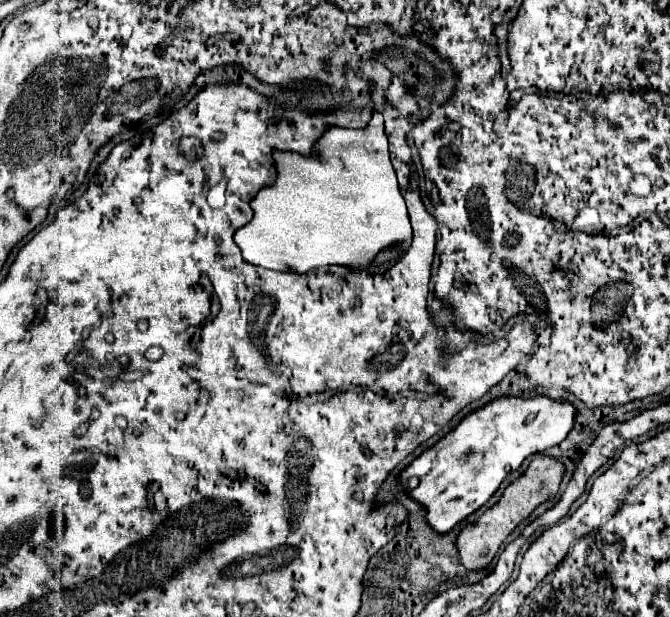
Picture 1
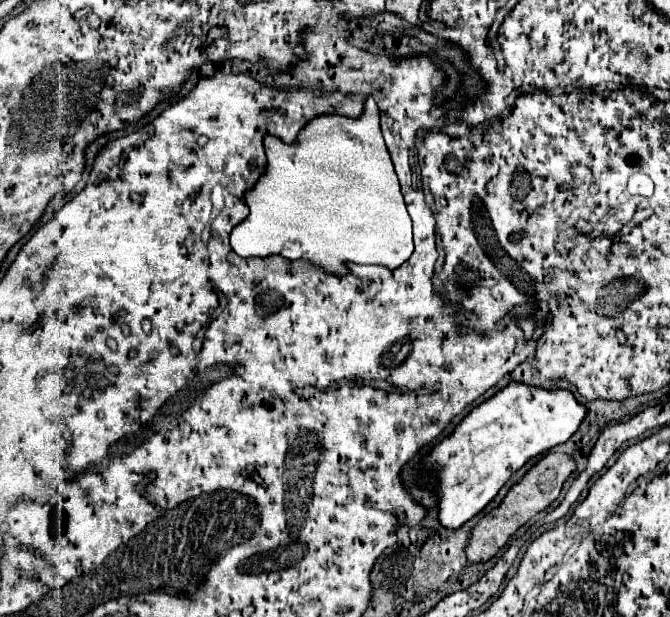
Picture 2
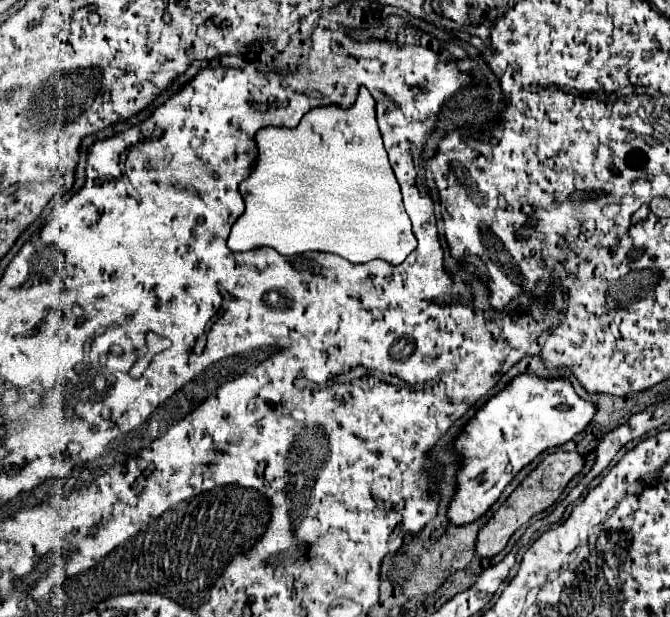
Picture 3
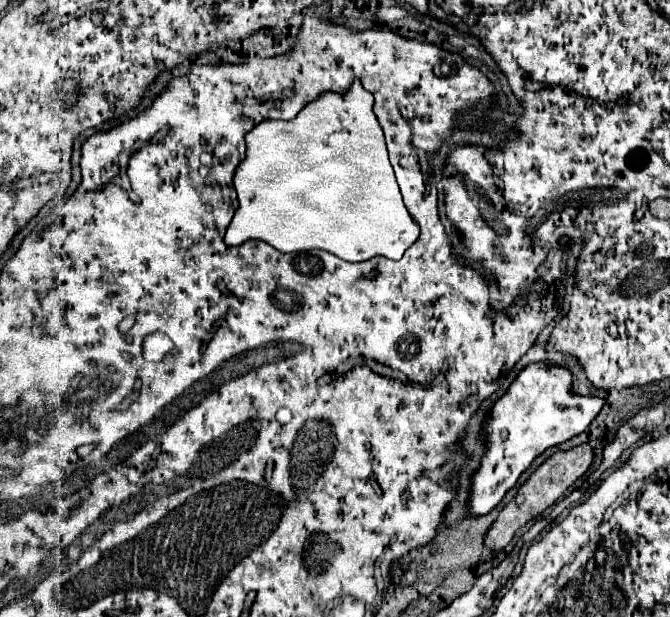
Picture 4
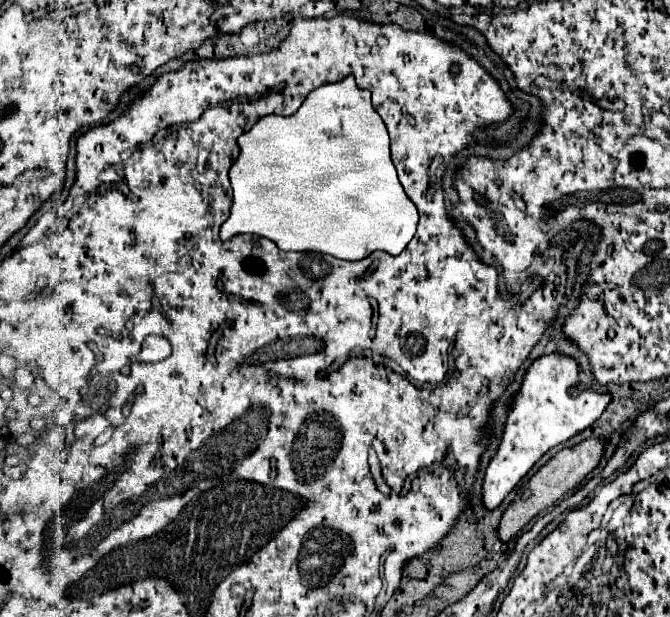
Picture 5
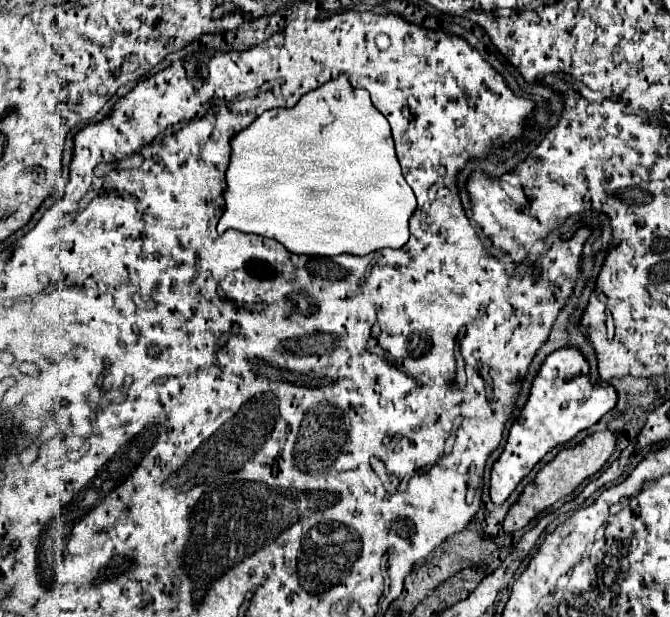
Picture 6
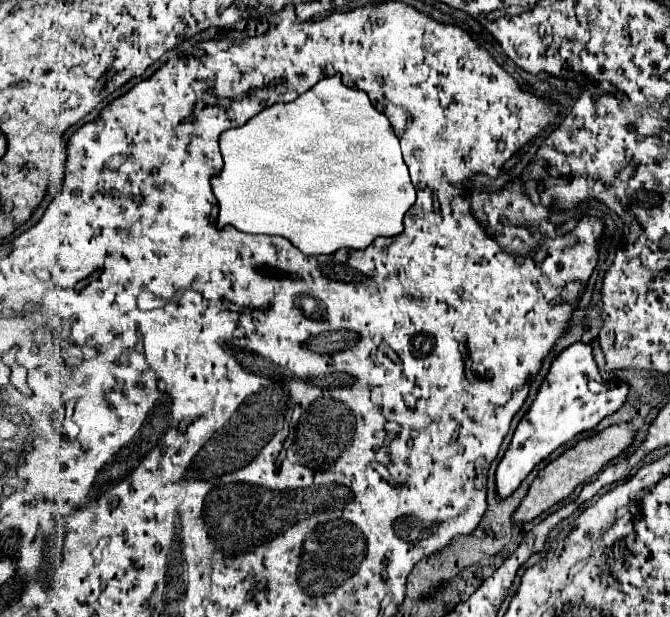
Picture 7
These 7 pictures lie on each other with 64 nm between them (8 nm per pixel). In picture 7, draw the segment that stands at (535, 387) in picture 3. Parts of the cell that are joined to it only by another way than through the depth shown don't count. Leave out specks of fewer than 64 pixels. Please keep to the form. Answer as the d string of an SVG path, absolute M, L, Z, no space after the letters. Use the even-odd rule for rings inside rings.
M576 342L558 354L542 384L542 394L536 396L530 410L520 420L518 428L514 430L512 444L496 468L496 486L500 498L510 496L532 472L532 468L556 448L572 440L576 434L592 430L600 420L622 408L628 398L628 384L608 386L604 392L592 392L588 390L590 380L602 380L590 344Z

